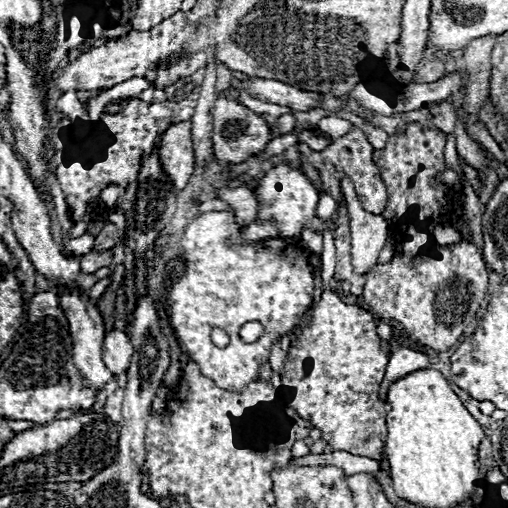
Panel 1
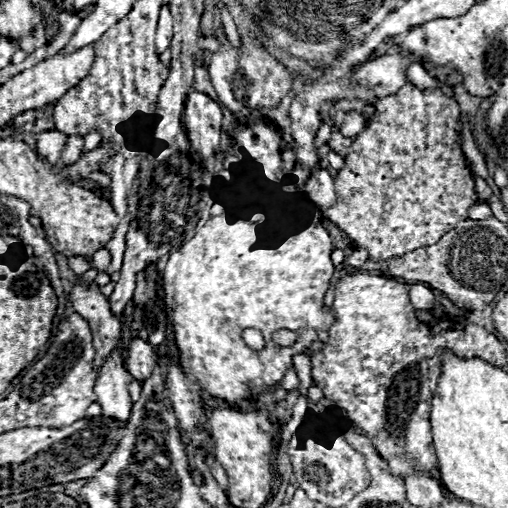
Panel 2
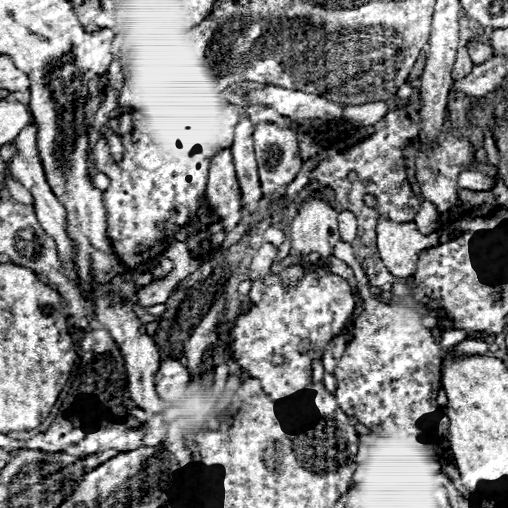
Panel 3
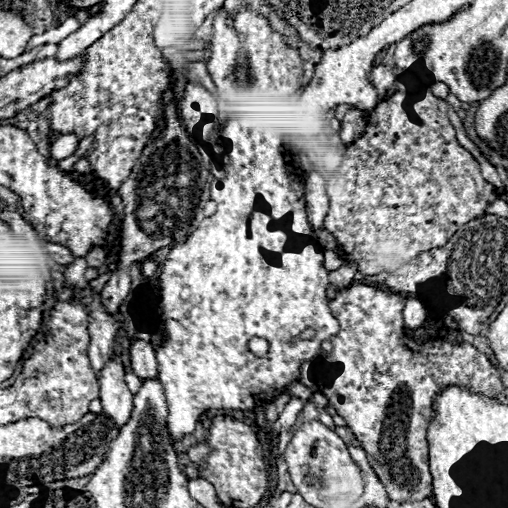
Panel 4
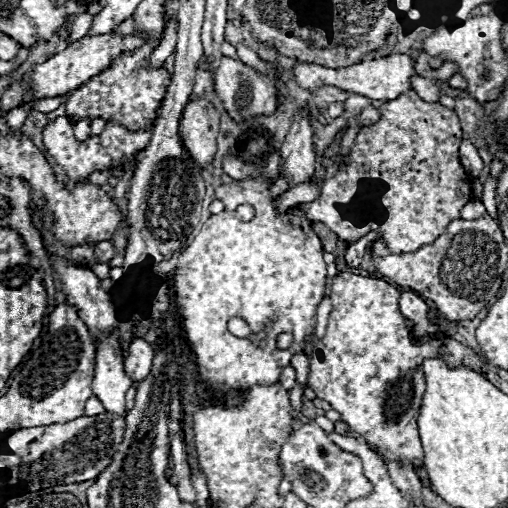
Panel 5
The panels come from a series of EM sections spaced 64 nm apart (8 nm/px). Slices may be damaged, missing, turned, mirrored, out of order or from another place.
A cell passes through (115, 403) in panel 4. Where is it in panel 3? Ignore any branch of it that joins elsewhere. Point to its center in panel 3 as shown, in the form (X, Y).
(143, 359)

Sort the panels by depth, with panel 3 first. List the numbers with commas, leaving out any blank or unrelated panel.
3, 1, 5, 2, 4

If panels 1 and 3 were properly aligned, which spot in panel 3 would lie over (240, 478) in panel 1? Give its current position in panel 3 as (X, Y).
(302, 492)

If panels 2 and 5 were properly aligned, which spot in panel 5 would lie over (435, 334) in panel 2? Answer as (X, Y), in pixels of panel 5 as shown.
(425, 346)

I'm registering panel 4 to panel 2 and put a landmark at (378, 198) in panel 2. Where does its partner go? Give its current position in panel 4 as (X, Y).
(377, 201)

